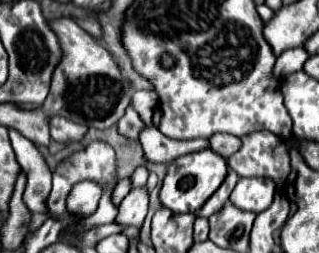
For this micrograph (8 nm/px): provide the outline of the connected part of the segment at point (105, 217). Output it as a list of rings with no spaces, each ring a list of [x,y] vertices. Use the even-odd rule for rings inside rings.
[[[115,186],[103,190],[103,196],[101,196],[101,200],[99,200],[99,208],[97,208],[87,220],[79,222],[77,226],[91,228],[91,226],[99,226],[99,224],[109,224],[109,222],[113,222],[113,218],[117,216],[117,206],[115,206],[113,200],[111,200],[113,190],[115,190]]]

